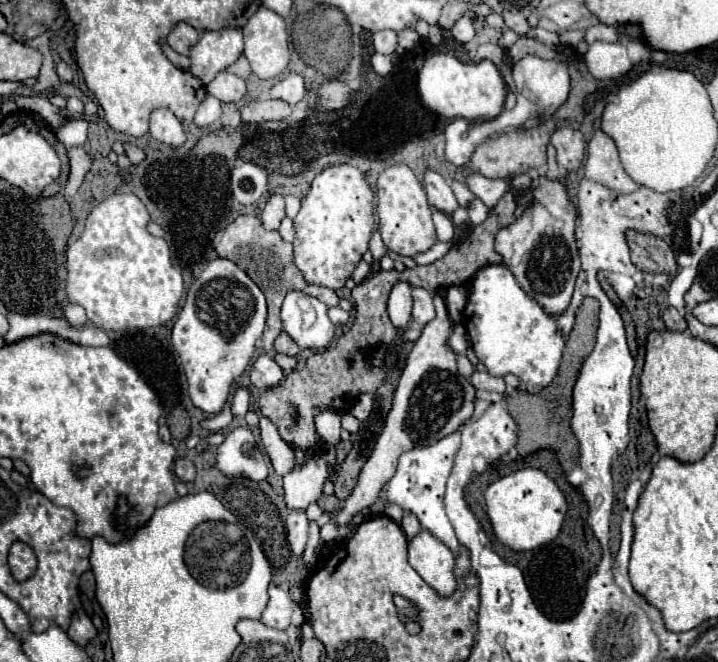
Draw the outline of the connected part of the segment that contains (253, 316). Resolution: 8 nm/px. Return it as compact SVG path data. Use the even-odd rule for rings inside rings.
M226 258L212 260L190 286L186 304L180 310L176 324L172 328L172 346L176 348L182 360L186 380L188 380L190 400L198 410L206 414L218 414L224 408L234 380L244 374L246 366L252 360L256 340L262 336L264 326L266 326L266 300L264 300L262 290L234 262Z

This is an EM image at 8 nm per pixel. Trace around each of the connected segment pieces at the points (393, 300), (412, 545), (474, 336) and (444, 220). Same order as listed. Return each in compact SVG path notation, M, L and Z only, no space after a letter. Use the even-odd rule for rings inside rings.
M404 280L394 284L388 298L388 314L394 326L406 328L412 320L412 286Z
M420 530L408 540L410 566L428 582L440 596L450 596L456 590L454 552L436 540L428 530Z
M504 264L484 266L470 284L464 324L478 360L490 376L518 376L532 394L550 386L560 368L566 336L558 332L556 320L558 316L548 314L516 284Z
M434 212L432 214L432 220L434 220L434 226L436 226L436 234L438 234L438 240L440 242L450 242L454 238L454 224L452 224L452 218L444 212Z

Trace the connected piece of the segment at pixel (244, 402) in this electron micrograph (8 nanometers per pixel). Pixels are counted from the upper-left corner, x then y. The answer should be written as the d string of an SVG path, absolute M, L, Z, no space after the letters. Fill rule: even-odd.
M238 388L232 396L232 412L238 418L244 418L244 414L248 412L248 402L250 402L250 394L248 388Z

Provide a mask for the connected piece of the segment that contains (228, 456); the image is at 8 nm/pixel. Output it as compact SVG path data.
M248 426L230 430L224 442L216 448L216 468L228 478L248 478L252 482L266 480L268 478L266 456L264 468L256 468L258 462L262 464L262 450L258 448L256 438Z

